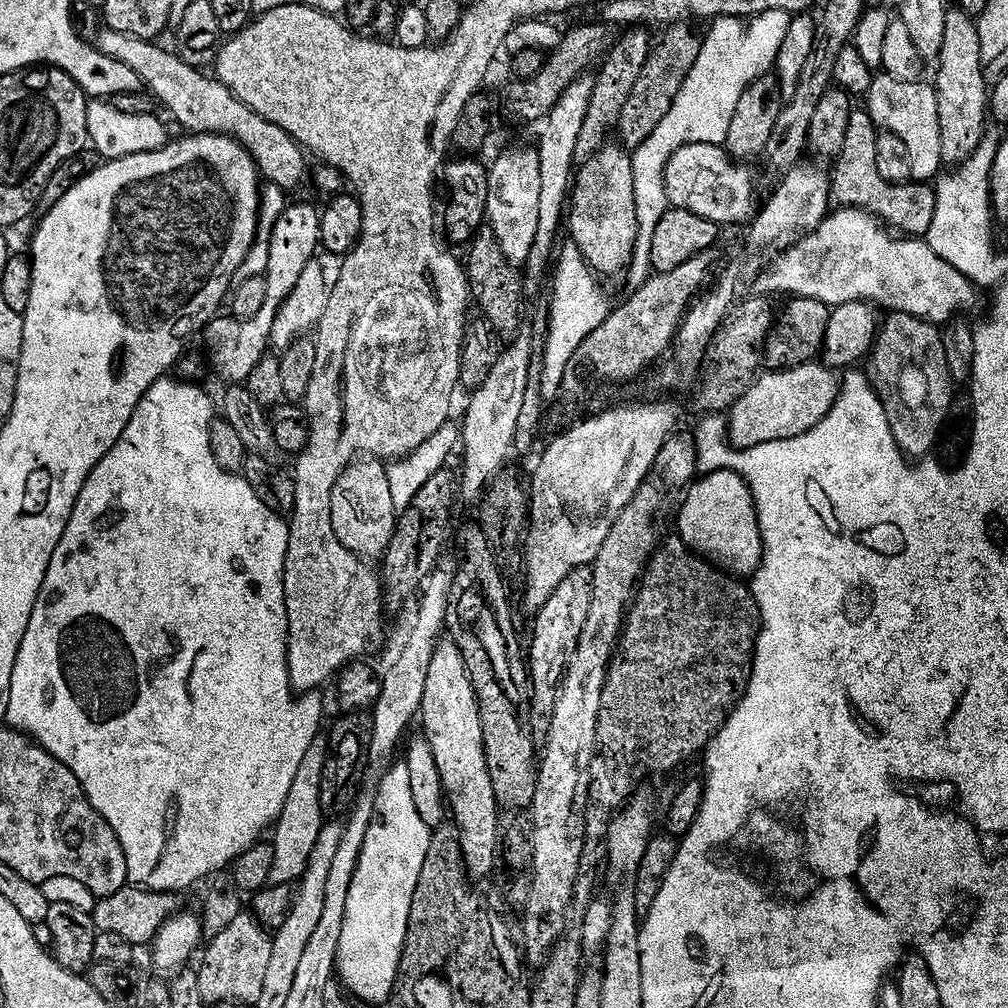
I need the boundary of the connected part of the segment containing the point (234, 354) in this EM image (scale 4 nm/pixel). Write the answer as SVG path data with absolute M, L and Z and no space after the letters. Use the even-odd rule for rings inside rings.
M289 203L285 212L278 218L277 225L274 226L266 273L268 282L266 302L260 313L247 322L237 322L235 319L227 318L228 320L221 319L219 323L213 322L204 328L202 339L204 339L205 349L203 348L203 351L209 357L213 356L213 360L210 360L211 371L213 368L225 380L225 385L247 385L250 374L254 374L254 366L258 366L258 362L262 362L262 358L269 355L269 340L275 316L294 290L294 286L298 285L298 278L301 277L307 264L317 259L316 250L318 252L321 247L320 213L319 207L311 208L308 204Z

